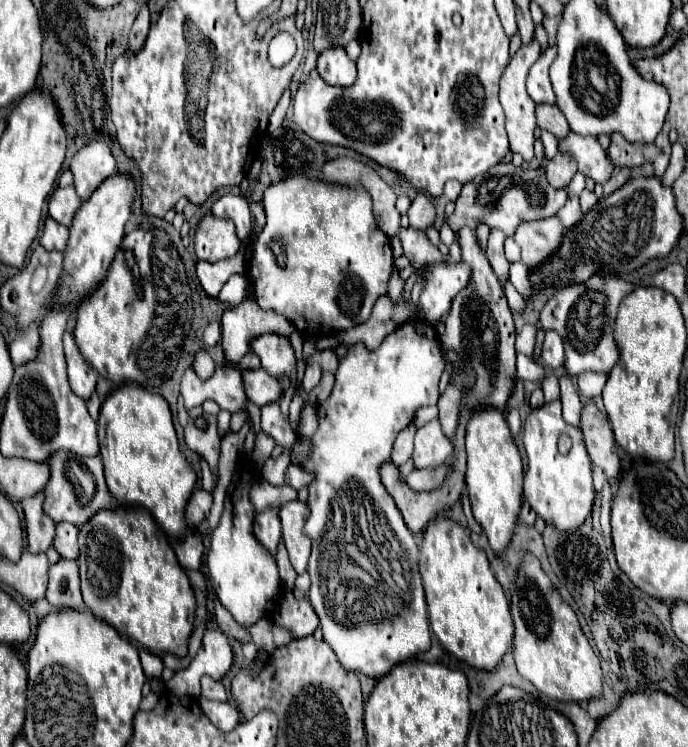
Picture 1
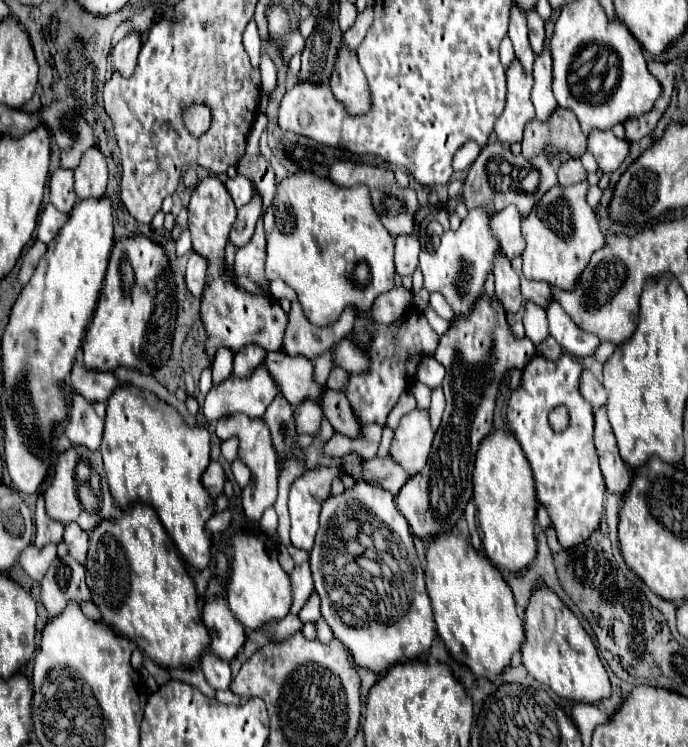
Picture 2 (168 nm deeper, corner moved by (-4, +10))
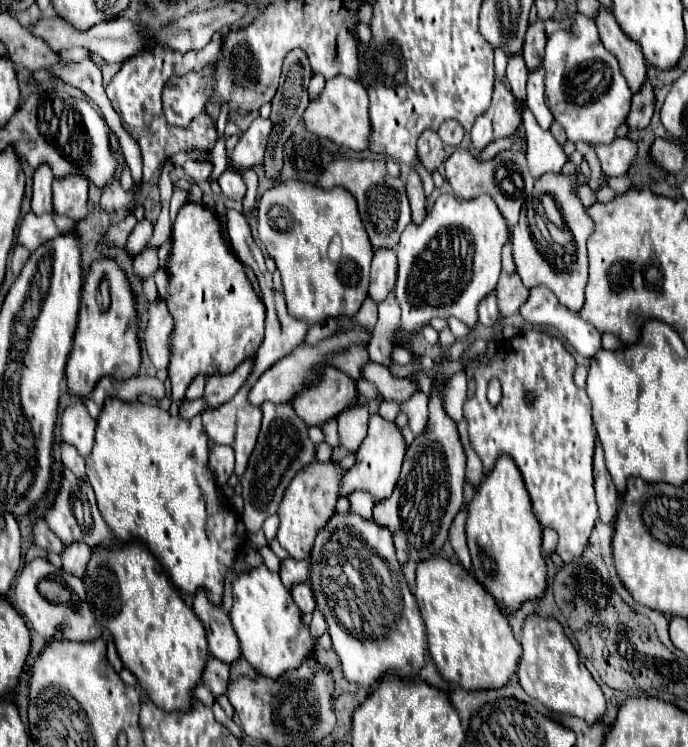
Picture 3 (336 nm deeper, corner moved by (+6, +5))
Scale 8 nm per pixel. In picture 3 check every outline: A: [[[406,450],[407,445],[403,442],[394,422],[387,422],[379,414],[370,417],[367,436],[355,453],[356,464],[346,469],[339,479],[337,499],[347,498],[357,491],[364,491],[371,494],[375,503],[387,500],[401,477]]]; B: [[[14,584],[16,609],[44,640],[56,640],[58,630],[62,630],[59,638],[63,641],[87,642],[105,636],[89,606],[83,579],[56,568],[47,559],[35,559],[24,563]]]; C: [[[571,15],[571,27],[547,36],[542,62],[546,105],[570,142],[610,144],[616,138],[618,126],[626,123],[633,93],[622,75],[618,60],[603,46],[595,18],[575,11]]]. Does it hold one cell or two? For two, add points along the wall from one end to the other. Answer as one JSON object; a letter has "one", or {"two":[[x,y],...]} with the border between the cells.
{"A":"one","B":"one","C":"one"}

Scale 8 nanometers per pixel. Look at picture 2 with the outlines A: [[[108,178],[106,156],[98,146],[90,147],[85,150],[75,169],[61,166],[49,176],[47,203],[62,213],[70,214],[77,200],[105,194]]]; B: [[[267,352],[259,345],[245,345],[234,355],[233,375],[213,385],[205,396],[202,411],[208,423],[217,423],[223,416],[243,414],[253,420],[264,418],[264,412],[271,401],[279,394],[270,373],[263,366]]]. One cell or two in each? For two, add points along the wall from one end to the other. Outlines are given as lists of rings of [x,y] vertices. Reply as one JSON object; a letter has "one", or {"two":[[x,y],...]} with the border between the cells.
{"A":{"two":[[73,169],[73,191],[77,199]]},"B":{"two":[[262,364],[257,364],[244,375],[237,376],[233,374]]}}

